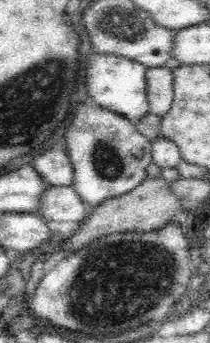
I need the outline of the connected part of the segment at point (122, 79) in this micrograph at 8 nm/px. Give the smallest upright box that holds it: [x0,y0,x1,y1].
[83,53,149,123]

